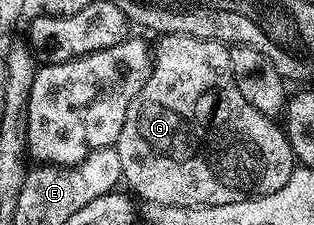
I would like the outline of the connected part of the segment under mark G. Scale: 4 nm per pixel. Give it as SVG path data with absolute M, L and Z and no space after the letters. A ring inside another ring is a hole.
M169 33L161 36L157 45L154 45L152 55L152 70L150 79L146 79L146 87L138 91L138 95L130 103L126 111L126 123L122 123L122 131L118 135L115 148L118 151L118 159L122 159L122 181L141 202L149 201L152 205L159 207L182 207L183 209L194 209L201 205L221 205L222 203L242 203L246 199L254 199L262 195L270 195L278 191L290 179L293 169L297 168L298 162L295 153L292 152L292 145L288 141L288 134L273 118L267 117L258 111L242 96L242 91L234 83L230 75L229 46L222 41L207 41L197 37L184 37L181 33Z

